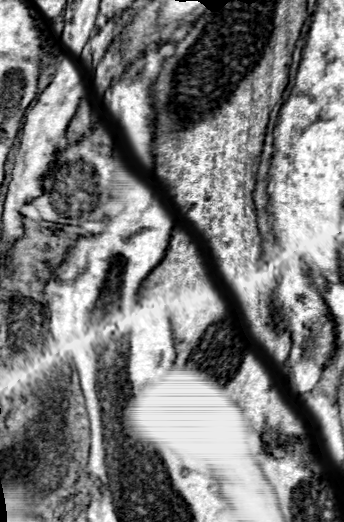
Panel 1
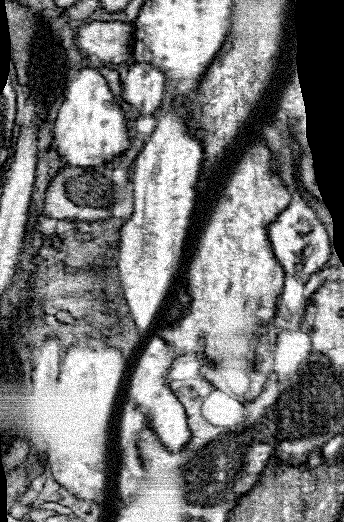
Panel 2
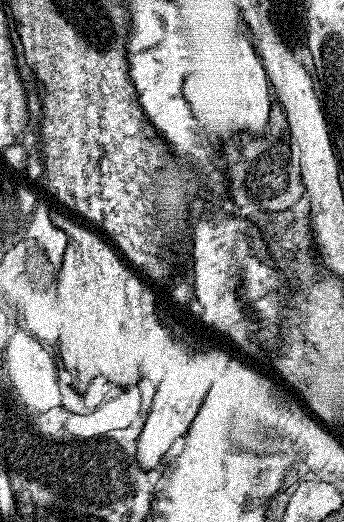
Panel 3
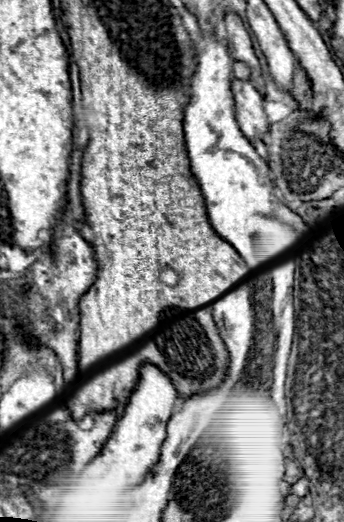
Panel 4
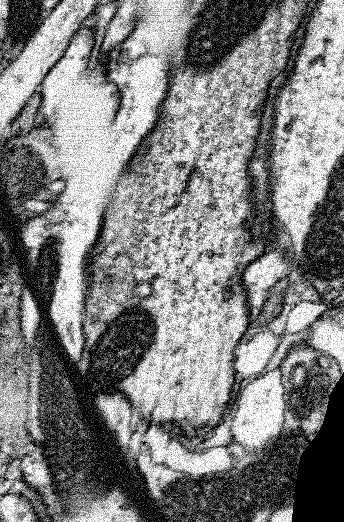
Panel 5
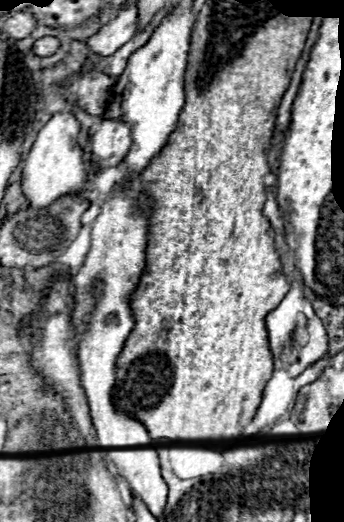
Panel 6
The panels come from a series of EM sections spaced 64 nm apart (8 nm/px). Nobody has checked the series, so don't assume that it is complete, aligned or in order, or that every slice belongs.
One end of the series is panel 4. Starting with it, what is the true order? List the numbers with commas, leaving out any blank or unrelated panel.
4, 1, 5, 3, 6, 2

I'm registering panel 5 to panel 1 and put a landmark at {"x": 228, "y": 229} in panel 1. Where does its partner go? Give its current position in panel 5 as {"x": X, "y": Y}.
{"x": 212, "y": 200}

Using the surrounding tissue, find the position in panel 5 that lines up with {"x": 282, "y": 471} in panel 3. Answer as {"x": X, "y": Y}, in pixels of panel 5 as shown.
{"x": 48, "y": 476}

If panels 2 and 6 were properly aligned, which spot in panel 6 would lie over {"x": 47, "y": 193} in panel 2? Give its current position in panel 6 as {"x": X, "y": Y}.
{"x": 3, "y": 240}

